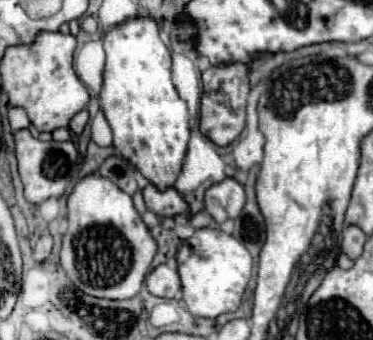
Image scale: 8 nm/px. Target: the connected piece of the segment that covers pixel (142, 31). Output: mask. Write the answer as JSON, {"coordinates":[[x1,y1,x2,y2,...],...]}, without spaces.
{"coordinates":[[152,18,128,20,104,36,106,70,100,104,114,134,114,148,158,190,174,186,190,138,186,102,178,96,170,76,170,50,160,40]]}

